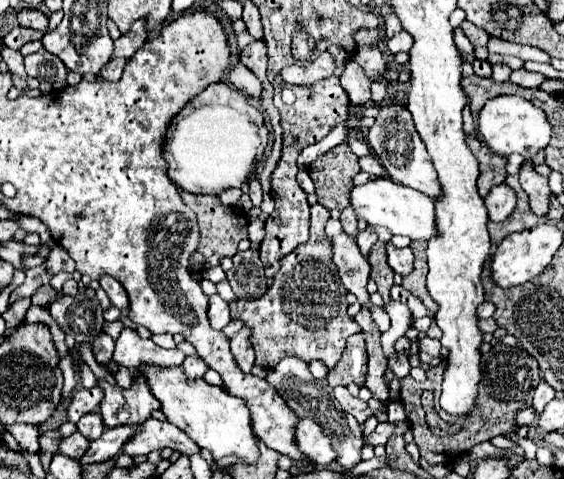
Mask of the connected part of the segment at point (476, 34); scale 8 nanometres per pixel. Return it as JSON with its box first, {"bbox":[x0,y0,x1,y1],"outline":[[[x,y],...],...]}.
{"bbox":[461,22,489,60],"outline":[[[461,22],[461,30],[463,30],[463,34],[471,40],[471,44],[473,44],[473,54],[475,54],[475,58],[479,58],[479,60],[487,60],[487,56],[489,56],[489,52],[487,52],[487,40],[489,40],[489,36],[481,30],[481,28],[477,28],[477,26],[473,26],[471,22]]]}

